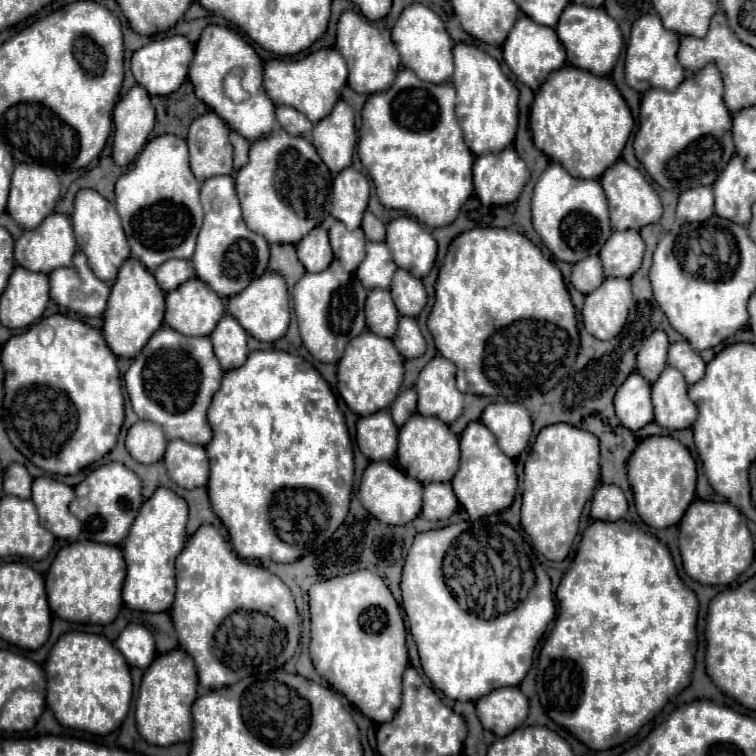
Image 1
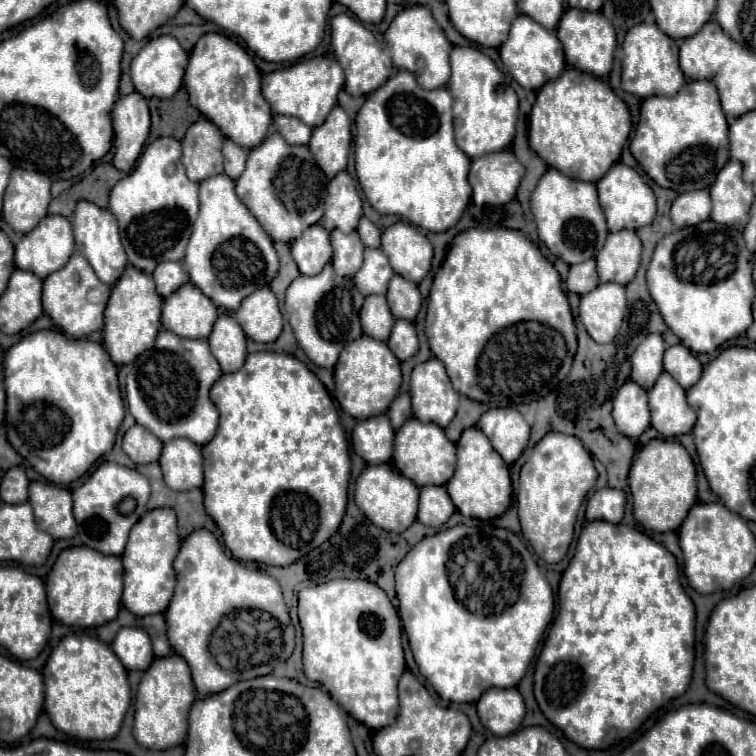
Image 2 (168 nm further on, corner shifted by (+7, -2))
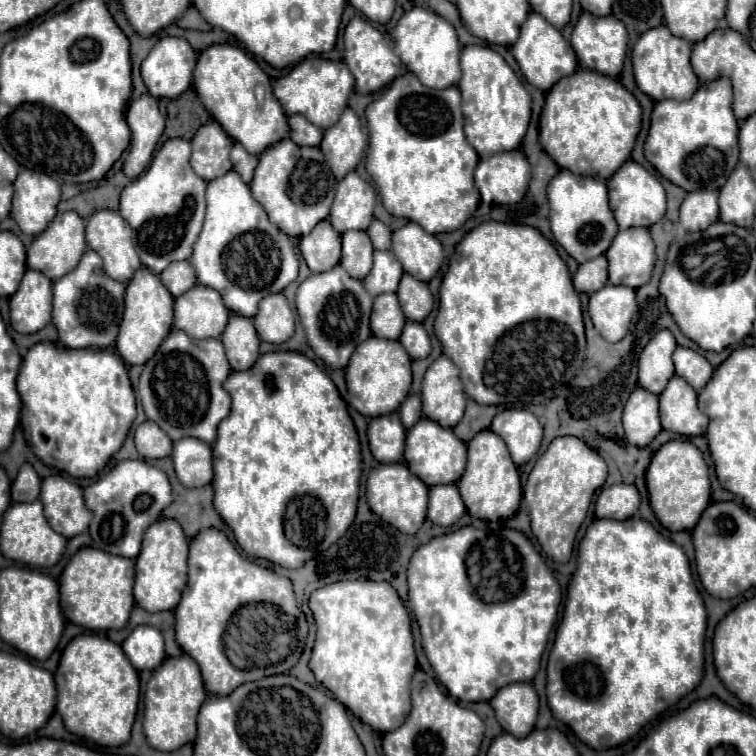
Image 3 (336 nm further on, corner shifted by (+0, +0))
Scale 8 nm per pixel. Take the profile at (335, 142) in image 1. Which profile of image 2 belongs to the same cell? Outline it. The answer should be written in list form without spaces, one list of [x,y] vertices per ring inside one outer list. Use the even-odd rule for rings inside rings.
[[[335,106],[331,110],[331,114],[327,116],[327,120],[319,128],[313,128],[313,136],[311,136],[311,142],[309,142],[309,150],[315,156],[319,168],[323,168],[327,178],[333,178],[335,174],[339,174],[341,170],[347,168],[349,144],[351,144],[351,122],[349,122],[349,116],[345,114],[345,110],[341,106]]]

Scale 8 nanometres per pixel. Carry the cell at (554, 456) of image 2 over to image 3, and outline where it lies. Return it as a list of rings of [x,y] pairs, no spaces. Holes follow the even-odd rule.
[[[554,438],[548,450],[538,458],[524,486],[524,500],[530,508],[532,532],[544,554],[556,562],[568,562],[574,548],[576,532],[588,512],[594,492],[606,482],[606,462],[596,450],[580,438]]]

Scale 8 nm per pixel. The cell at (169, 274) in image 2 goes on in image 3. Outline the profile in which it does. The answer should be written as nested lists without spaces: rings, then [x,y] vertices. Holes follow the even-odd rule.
[[[172,262],[162,274],[160,274],[164,286],[172,292],[174,298],[182,296],[190,286],[196,284],[196,270],[190,266],[190,262]]]

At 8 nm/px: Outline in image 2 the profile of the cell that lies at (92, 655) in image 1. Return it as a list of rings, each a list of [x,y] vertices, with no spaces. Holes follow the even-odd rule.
[[[69,634],[51,650],[43,668],[45,678],[45,712],[53,726],[81,740],[109,740],[123,722],[131,704],[127,670],[119,664],[111,646],[87,634]]]

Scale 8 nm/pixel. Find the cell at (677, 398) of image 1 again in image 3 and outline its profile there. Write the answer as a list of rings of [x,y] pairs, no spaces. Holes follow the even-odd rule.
[[[672,376],[660,394],[662,428],[682,436],[706,434],[708,418],[698,410],[694,388],[678,376]]]

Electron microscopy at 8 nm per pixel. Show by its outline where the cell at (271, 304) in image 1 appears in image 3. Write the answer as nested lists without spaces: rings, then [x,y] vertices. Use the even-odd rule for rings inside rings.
[[[284,294],[266,296],[260,302],[258,314],[252,318],[258,336],[272,344],[284,344],[294,334],[294,314],[284,298]]]

